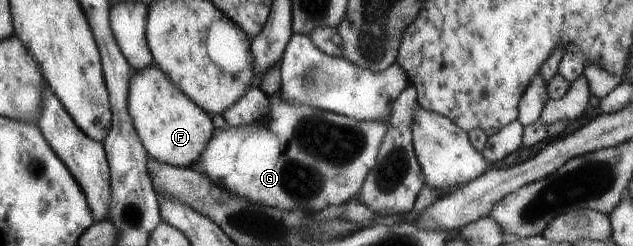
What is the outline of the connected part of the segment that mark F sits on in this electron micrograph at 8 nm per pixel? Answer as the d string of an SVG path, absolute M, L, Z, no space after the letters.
M156 62L133 71L128 88L128 112L150 158L176 168L193 168L215 129L211 114L194 104Z

